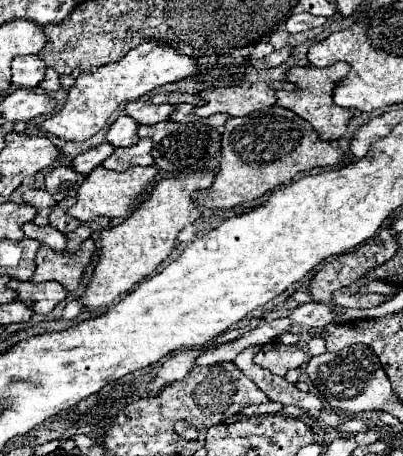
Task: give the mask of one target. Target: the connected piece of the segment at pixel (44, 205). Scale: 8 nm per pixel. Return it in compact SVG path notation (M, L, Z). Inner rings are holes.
M27 189L23 193L23 201L37 209L37 215L33 219L33 223L37 223L37 225L47 225L49 223L49 213L57 205L45 189Z

